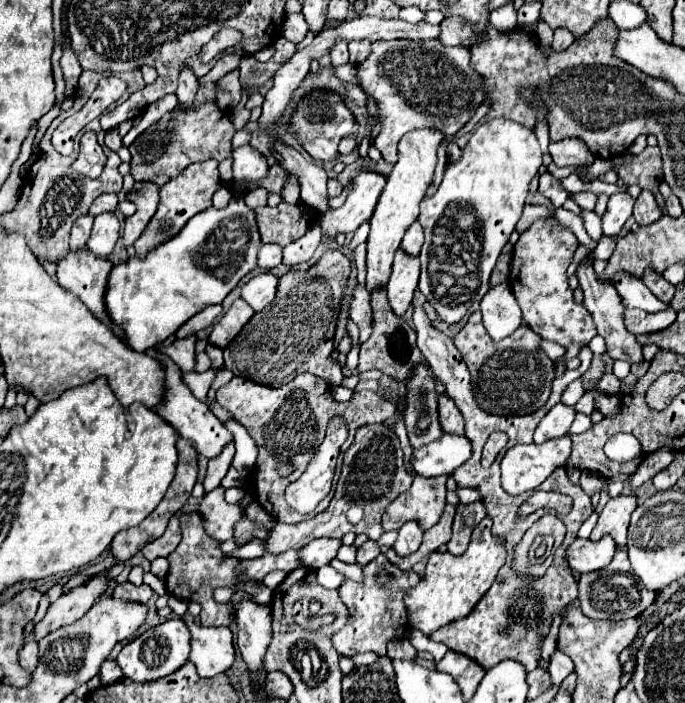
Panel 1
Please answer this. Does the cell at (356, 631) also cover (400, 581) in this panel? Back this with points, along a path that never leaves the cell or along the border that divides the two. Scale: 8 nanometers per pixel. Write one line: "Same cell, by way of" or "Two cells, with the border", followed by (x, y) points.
Same cell, by way of (381, 608)

